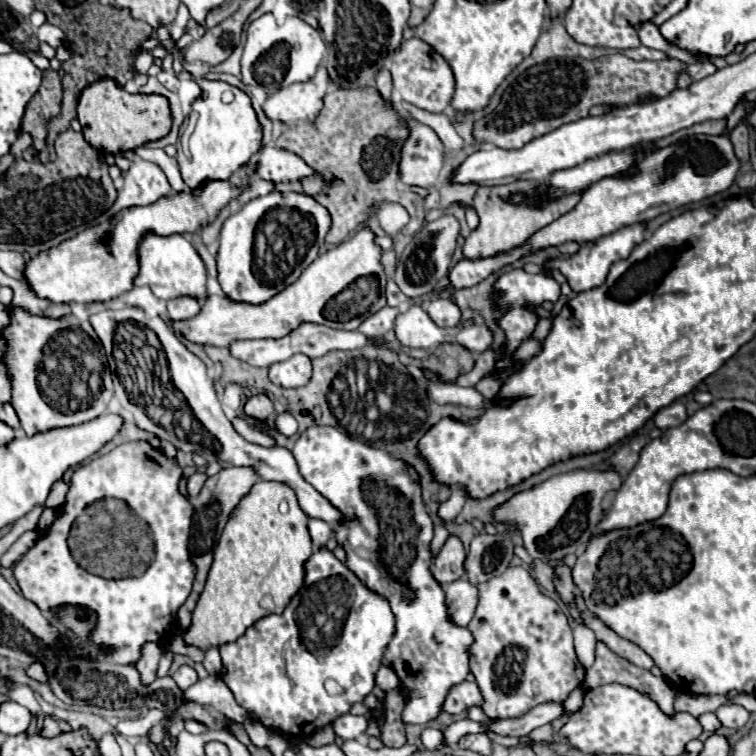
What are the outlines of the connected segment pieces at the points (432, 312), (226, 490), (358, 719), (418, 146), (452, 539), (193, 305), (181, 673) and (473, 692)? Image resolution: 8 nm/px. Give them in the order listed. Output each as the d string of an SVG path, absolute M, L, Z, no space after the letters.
M449 298L431 300L429 306L427 306L427 314L441 328L453 328L453 326L457 326L457 322L461 318L461 310Z
M229 466L229 468L223 468L219 474L207 478L203 490L199 492L199 496L193 500L193 506L195 506L195 514L193 514L193 524L191 524L191 544L189 544L189 554L191 554L191 562L193 566L197 568L195 572L195 582L193 582L193 592L191 596L187 598L187 604L183 604L183 608L179 610L179 628L181 630L187 630L191 626L191 614L193 614L193 608L199 600L199 594L205 586L205 578L207 578L207 572L211 568L211 560L213 560L213 542L219 540L221 536L221 530L229 518L229 514L233 512L233 508L239 504L239 500L251 490L251 486L259 480L259 476L255 474L253 468L235 468L235 466Z
M343 714L333 722L333 730L337 736L343 740L355 740L359 738L367 728L367 716L353 716L353 714Z
M411 116L403 120L411 132L401 148L399 178L407 186L431 188L443 168L443 144L429 126L419 124Z
M449 536L433 562L433 576L439 584L449 584L465 574L465 548L457 536Z
M191 296L173 298L167 302L167 310L169 310L171 320L187 320L201 312L201 300L191 298Z
M181 666L175 674L173 674L173 680L177 682L177 686L181 690L187 690L191 684L197 682L197 672L193 666Z
M465 680L463 684L457 684L455 688L451 688L443 710L449 714L459 714L471 706L483 706L483 696L481 696L477 682Z

